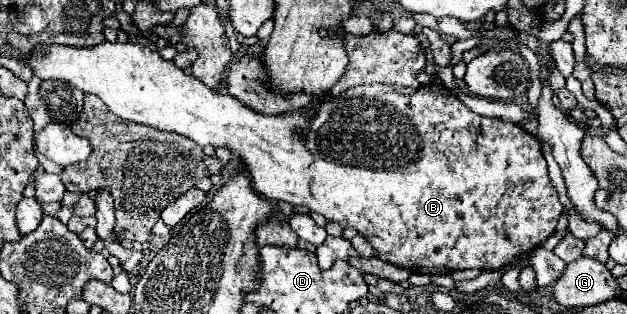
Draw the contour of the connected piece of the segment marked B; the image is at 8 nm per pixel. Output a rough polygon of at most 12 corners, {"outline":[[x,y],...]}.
{"outline":[[139,44],[27,64],[227,148],[417,274],[563,212],[539,140],[443,84],[263,116]]}

